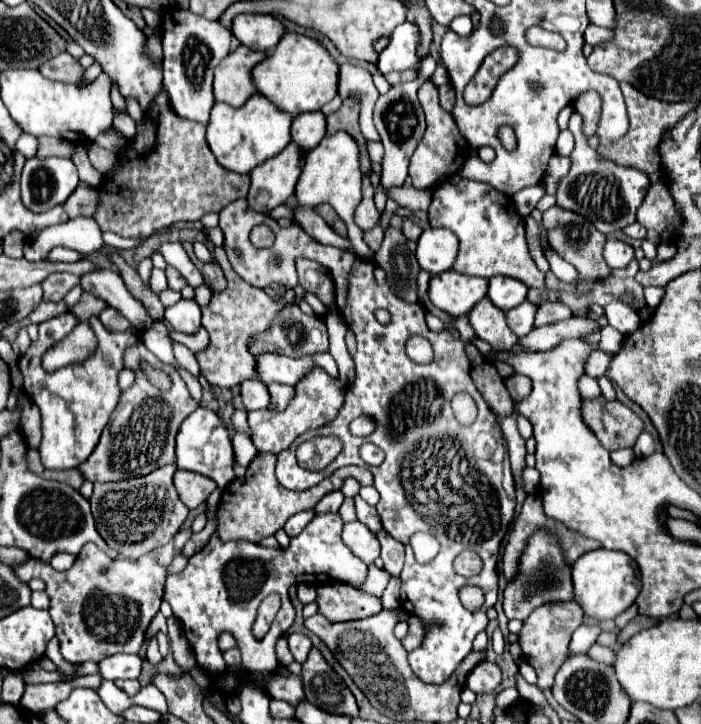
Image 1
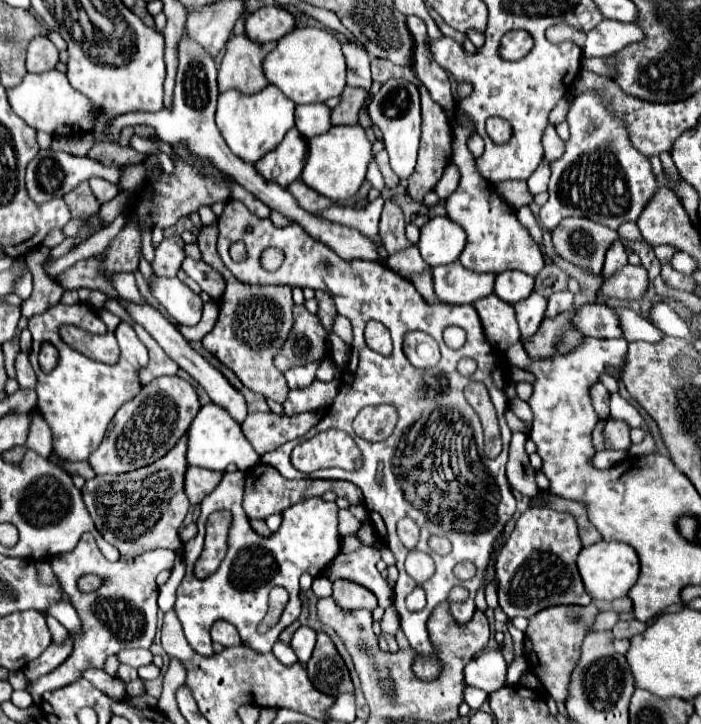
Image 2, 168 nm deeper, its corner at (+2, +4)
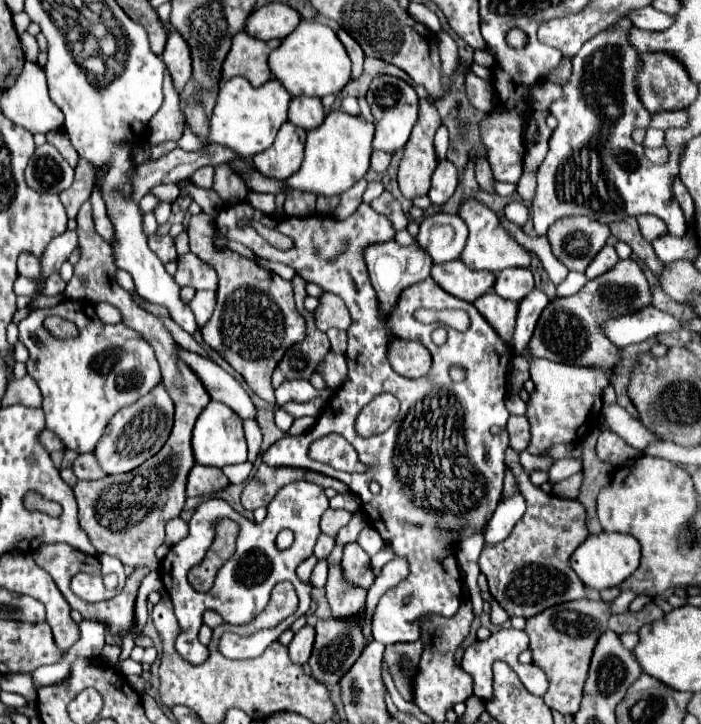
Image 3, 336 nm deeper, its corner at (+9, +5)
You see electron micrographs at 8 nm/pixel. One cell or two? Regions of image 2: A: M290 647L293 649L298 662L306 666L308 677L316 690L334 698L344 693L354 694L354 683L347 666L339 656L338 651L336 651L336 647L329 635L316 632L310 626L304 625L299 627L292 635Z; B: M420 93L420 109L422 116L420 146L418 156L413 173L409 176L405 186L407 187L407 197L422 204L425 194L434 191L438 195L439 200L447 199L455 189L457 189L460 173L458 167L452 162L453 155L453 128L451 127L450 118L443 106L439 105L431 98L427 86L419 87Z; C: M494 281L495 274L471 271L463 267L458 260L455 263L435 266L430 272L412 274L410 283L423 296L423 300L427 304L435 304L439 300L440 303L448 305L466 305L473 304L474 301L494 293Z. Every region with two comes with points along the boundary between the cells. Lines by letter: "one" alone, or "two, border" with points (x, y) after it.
A: two, border (317, 632), (312, 652), (305, 665)
B: two, border (452, 162), (444, 168), (433, 187), (434, 190)
C: two, border (431, 271), (433, 289), (438, 299)

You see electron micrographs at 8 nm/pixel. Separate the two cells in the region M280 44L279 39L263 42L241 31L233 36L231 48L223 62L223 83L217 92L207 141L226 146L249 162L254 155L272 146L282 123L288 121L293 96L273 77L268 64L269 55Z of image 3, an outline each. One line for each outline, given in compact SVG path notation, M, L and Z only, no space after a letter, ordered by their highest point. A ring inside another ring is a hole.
M246 31L239 32L233 36L231 48L223 62L223 81L243 76L252 83L252 86L263 86L273 78L268 64L269 55L280 44L279 39L263 42L252 38L252 35L248 35Z
M243 76L223 81L217 95L209 121L210 132L207 141L226 146L238 153L241 159L249 162L254 155L272 146L282 123L288 121L288 109L293 97L275 77L263 86L254 87Z

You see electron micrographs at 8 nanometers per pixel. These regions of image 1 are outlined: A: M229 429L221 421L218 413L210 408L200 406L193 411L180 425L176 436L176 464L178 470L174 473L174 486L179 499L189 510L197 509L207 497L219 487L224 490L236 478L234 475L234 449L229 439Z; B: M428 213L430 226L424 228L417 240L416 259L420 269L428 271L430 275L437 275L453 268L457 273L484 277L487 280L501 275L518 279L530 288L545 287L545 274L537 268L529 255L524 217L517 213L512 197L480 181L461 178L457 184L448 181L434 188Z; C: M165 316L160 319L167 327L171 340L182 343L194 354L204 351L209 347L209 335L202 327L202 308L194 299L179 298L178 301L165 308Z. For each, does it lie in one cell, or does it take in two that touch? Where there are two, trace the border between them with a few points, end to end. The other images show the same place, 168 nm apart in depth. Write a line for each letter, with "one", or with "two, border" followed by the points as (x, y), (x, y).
A: two, border (178, 469), (183, 468), (204, 474), (218, 486)
B: two, border (430, 226), (448, 228), (457, 237), (459, 247), (452, 267)
C: two, border (164, 316), (178, 331), (194, 333), (201, 327)

